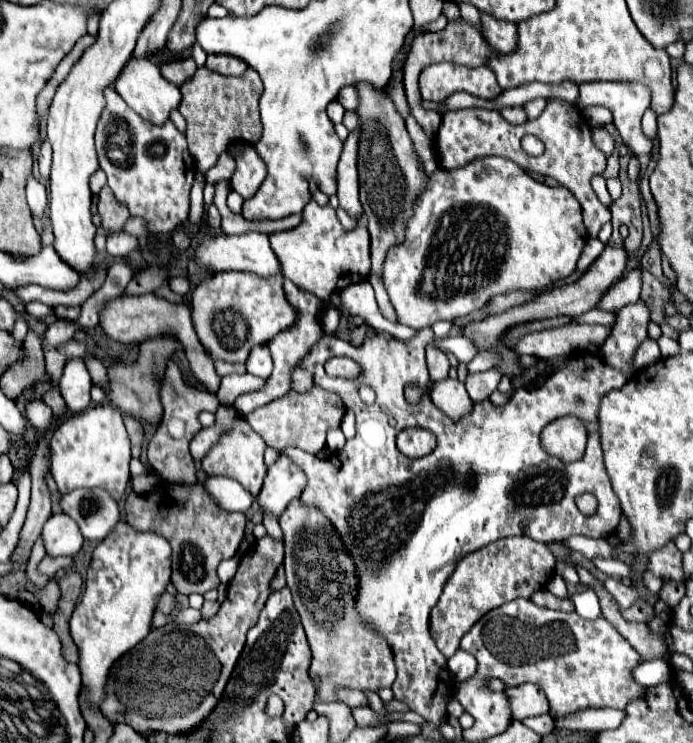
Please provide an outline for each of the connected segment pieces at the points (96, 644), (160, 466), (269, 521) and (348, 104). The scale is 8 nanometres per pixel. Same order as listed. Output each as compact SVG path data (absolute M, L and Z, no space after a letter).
M118 521L110 537L94 549L84 597L70 619L70 633L80 651L82 683L88 687L92 703L102 701L102 685L110 665L150 633L152 615L170 583L170 573L170 543L158 533L136 531L126 521Z
M168 361L168 367L166 367L164 379L162 379L162 387L160 387L160 399L162 399L162 407L164 407L164 417L162 417L152 441L148 443L148 465L154 473L158 473L168 483L196 485L198 471L190 457L188 445L194 439L194 435L202 429L200 419L198 419L200 412L208 411L215 414L220 403L214 394L186 385L182 379L182 373L174 361Z
M266 513L266 517L264 517L264 527L266 527L266 531L272 535L272 537L278 537L278 539L282 539L282 531L280 531L280 525L278 525L278 517L276 515L272 515L272 513Z
M352 85L346 87L346 89L342 89L338 93L338 101L344 105L346 111L354 111L358 107L358 93L356 93L356 89Z

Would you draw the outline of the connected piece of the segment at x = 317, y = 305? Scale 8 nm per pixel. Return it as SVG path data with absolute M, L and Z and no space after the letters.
M290 279L284 281L284 291L286 291L288 301L298 309L300 321L298 321L298 325L294 327L292 335L290 335L290 331L286 331L286 333L280 333L278 337L274 337L274 341L268 343L268 349L270 349L270 355L272 355L272 361L274 361L274 371L272 371L272 375L266 379L266 383L264 383L262 389L252 391L252 393L246 393L246 395L242 395L242 397L238 397L238 399L234 401L236 411L242 413L242 415L248 415L248 413L252 413L254 409L258 409L258 407L274 401L276 397L286 395L286 393L290 391L290 375L292 375L292 371L304 361L304 357L310 353L310 349L324 337L324 331L322 331L322 325L320 325L320 317L322 317L322 311L324 311L322 301L320 301L318 297L314 297L312 293L302 291L300 287L296 287Z

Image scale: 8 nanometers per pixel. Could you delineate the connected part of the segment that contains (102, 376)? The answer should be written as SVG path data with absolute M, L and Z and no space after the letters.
M88 357L86 367L88 367L88 373L90 373L94 383L102 383L102 385L108 383L106 381L106 367L104 367L104 363L98 357Z

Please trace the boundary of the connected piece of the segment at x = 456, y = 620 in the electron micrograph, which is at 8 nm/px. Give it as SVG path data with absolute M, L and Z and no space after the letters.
M504 537L462 557L446 581L436 607L432 609L430 633L440 653L444 657L452 657L458 651L460 639L482 615L512 599L530 597L546 585L552 573L554 561L550 549L530 537Z

